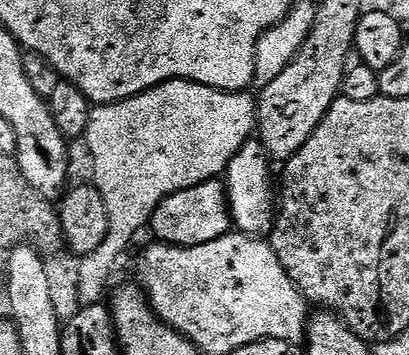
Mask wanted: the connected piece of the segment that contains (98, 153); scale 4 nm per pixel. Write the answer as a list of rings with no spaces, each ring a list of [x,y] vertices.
[[[172,79],[129,99],[93,106],[86,144],[88,143],[88,151],[92,154],[92,175],[96,178],[93,179],[94,186],[106,201],[108,232],[106,241],[102,241],[102,245],[98,245],[94,253],[79,260],[76,295],[80,298],[80,307],[101,302],[104,290],[105,293],[109,290],[108,278],[112,275],[112,266],[119,261],[128,242],[143,227],[145,230],[151,224],[152,215],[164,199],[180,190],[215,180],[227,172],[228,162],[239,153],[244,143],[253,138],[257,130],[257,100],[250,96],[248,91],[219,91],[201,83],[193,83],[190,79]]]

